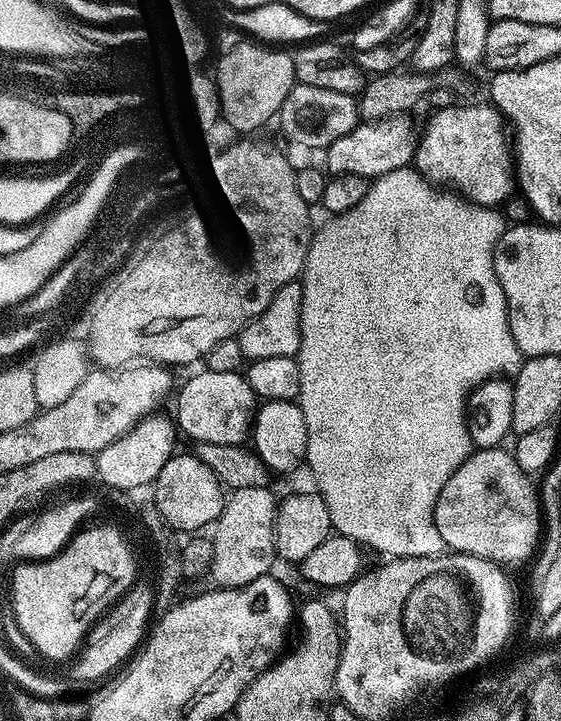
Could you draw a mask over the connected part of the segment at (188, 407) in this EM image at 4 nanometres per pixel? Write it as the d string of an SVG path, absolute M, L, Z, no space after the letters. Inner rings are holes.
M200 370L197 376L190 377L181 388L179 385L175 400L175 427L183 435L185 432L192 442L218 442L218 446L230 446L244 444L249 439L254 413L258 407L258 397L254 390L250 390L247 375L240 372L214 374Z

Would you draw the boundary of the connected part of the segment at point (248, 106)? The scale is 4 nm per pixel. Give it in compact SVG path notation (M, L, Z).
M236 42L231 47L220 60L218 82L221 87L230 84L235 99L234 109L231 107L227 111L227 123L232 123L240 134L246 134L242 132L252 132L262 127L267 120L275 121L279 117L281 106L286 102L290 90L298 83L296 66L289 53L287 56L279 52L284 50L264 42Z

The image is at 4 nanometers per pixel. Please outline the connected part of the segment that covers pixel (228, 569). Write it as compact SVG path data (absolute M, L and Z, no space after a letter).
M250 486L249 488L238 488L235 489L235 491L233 491L231 495L227 497L227 499L225 499L224 511L221 512L214 525L214 531L216 531L216 533L211 533L210 536L212 545L214 546L214 562L212 563L212 570L210 576L211 579L214 578L217 580L215 583L219 585L219 587L241 588L242 586L246 586L250 582L254 582L258 578L262 578L263 576L269 575L269 573L273 571L272 563L277 563L278 560L276 554L276 509L278 507L278 496L275 496L272 491L273 489L271 487L259 488L258 486Z

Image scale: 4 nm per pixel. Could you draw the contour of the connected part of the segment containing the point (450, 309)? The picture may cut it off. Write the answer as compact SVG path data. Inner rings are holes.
M409 166L390 170L390 174L377 176L371 181L366 198L357 208L352 208L348 212L341 212L335 217L333 224L328 224L324 229L317 231L312 239L312 246L308 251L308 261L304 264L302 273L302 283L304 285L303 312L300 315L300 349L296 351L295 358L298 362L298 370L302 374L302 390L298 397L298 403L302 410L302 418L306 418L306 468L312 471L312 480L315 491L319 492L321 498L326 502L326 510L330 510L330 522L333 529L339 535L355 540L357 544L365 549L373 548L376 552L382 552L386 558L438 558L445 555L446 549L442 542L442 534L438 534L438 526L434 522L434 510L438 502L438 494L442 494L442 486L450 482L450 474L466 462L466 458L472 455L474 445L471 436L468 433L468 417L466 415L466 397L473 389L480 384L503 374L505 377L515 377L516 371L520 369L522 363L522 353L514 342L514 334L510 334L510 322L508 321L508 307L506 306L506 294L502 294L502 286L494 274L494 262L492 261L492 252L496 248L498 238L506 227L506 221L503 215L496 208L484 208L480 204L472 204L455 194L449 194L439 187L433 186L423 179L415 167Z

